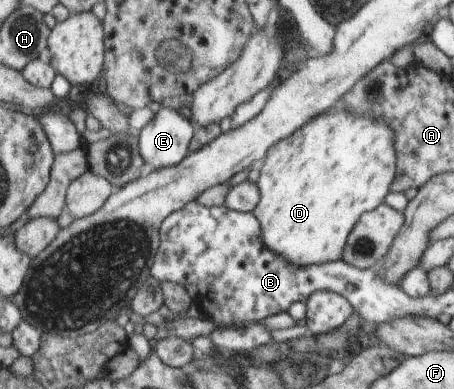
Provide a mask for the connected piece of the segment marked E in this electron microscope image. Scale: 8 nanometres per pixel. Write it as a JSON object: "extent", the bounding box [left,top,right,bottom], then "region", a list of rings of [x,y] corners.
{"extent":[137,106,194,170],"region":[[[161,106],[154,118],[137,131],[143,161],[151,163],[154,170],[182,163],[194,135],[192,124],[176,109]]]}

